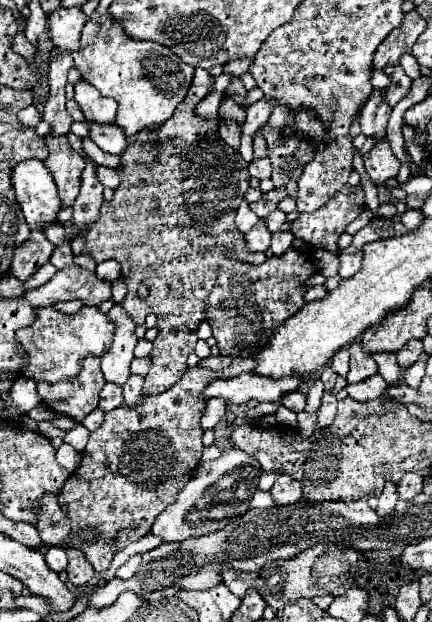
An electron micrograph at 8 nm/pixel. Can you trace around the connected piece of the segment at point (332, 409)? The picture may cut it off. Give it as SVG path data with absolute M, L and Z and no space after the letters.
M325 392L325 394L323 394L323 404L321 404L321 408L319 408L319 418L317 418L315 428L317 428L317 430L323 430L323 428L327 428L329 424L333 424L335 414L337 414L337 398L335 398L331 392Z

